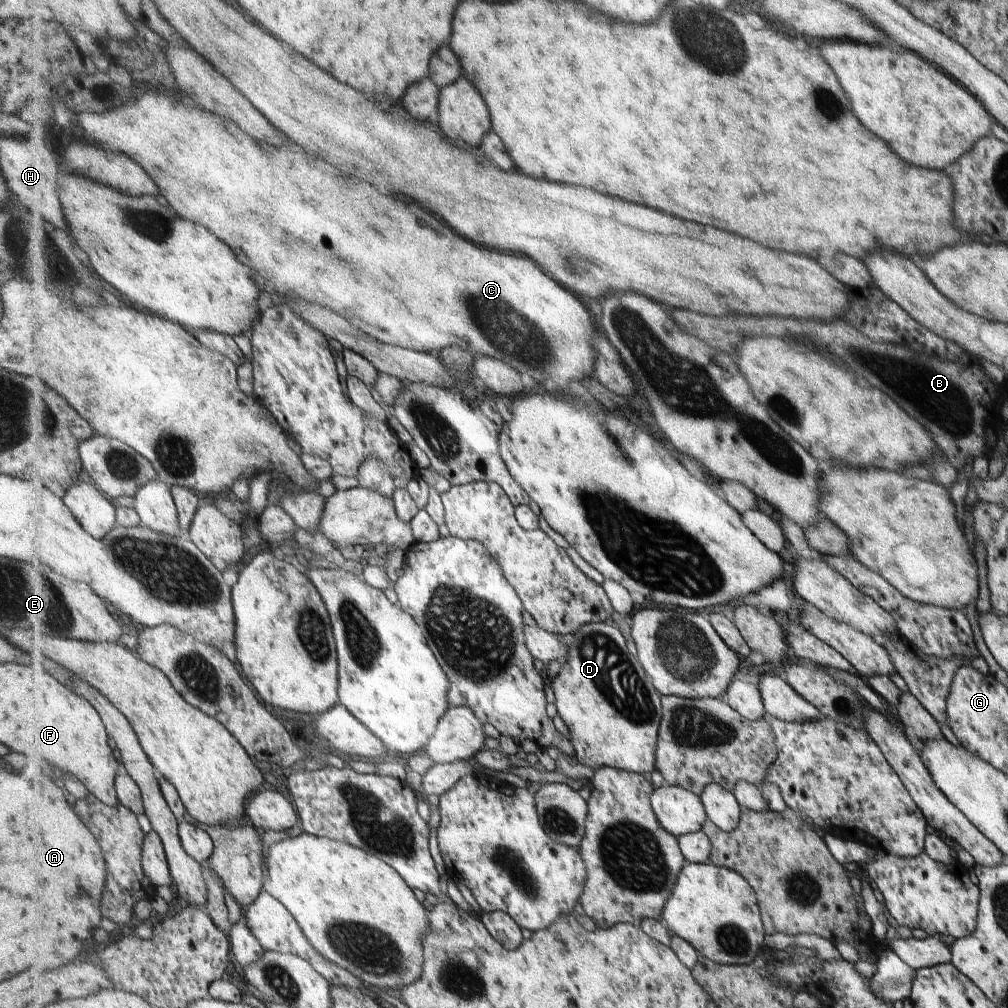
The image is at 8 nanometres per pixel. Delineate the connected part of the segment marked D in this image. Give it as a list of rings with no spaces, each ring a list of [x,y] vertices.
[[[591,623],[573,634],[562,635],[567,644],[567,660],[559,674],[551,680],[557,712],[568,728],[568,739],[575,749],[575,758],[597,773],[601,768],[614,767],[648,776],[658,768],[658,742],[663,720],[662,694],[655,688],[639,658],[629,650],[625,636],[613,626]]]

